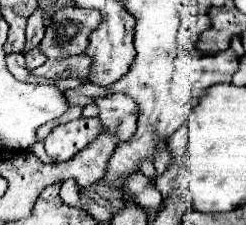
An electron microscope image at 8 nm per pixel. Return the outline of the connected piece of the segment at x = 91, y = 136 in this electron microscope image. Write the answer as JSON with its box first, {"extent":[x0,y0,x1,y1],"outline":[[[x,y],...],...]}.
{"extent":[44,117,104,163],"outline":[[[78,117],[70,123],[54,127],[50,135],[44,139],[44,149],[54,161],[62,163],[74,157],[84,147],[88,147],[102,131],[104,127],[98,121],[98,117],[90,117],[90,119]]]}

